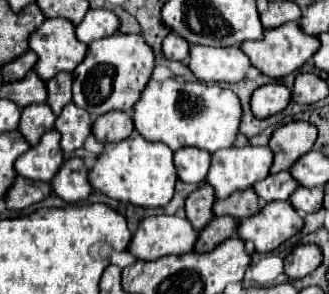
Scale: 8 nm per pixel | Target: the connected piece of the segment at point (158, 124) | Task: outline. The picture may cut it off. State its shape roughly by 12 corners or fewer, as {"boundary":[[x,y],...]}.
{"boundary":[[149,80],[133,106],[145,140],[233,146],[239,98],[221,84]]}

